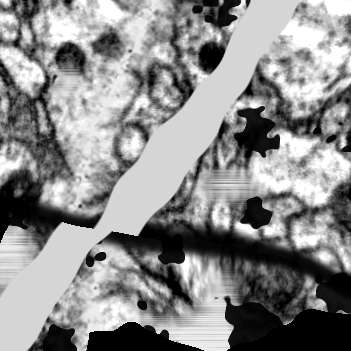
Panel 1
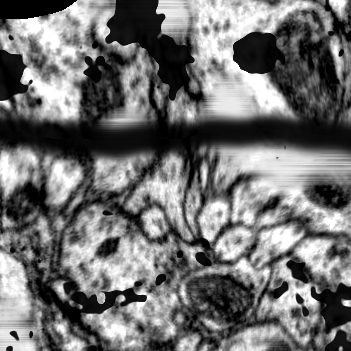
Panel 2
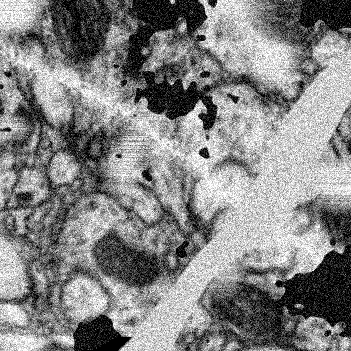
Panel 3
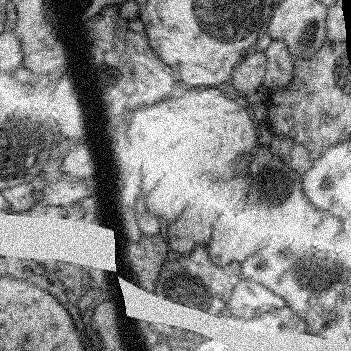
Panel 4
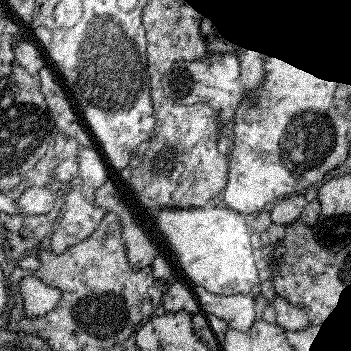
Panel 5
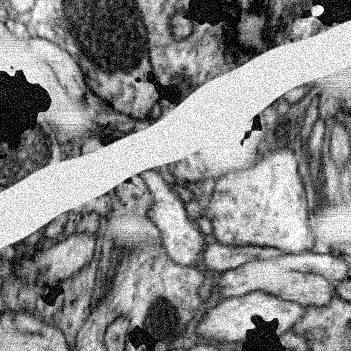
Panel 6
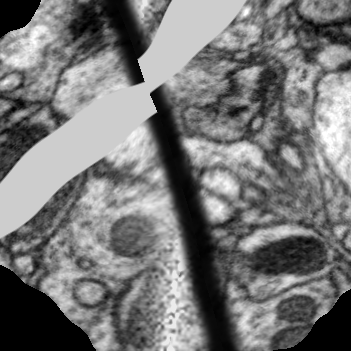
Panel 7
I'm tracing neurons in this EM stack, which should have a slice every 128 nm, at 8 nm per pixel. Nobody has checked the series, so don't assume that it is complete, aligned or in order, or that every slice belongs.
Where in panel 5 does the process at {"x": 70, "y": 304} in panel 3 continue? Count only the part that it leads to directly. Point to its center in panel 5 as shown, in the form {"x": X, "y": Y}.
{"x": 39, "y": 297}

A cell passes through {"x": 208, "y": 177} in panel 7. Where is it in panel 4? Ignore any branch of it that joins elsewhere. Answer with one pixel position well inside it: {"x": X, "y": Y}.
{"x": 62, "y": 193}

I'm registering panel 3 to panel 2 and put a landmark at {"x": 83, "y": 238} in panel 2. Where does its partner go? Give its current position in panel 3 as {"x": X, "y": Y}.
{"x": 79, "y": 228}

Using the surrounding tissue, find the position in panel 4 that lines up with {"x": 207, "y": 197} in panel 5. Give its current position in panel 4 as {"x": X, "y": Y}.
{"x": 167, "y": 77}

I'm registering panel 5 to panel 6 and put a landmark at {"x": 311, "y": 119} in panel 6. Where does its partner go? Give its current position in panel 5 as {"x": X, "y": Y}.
{"x": 274, "y": 206}

